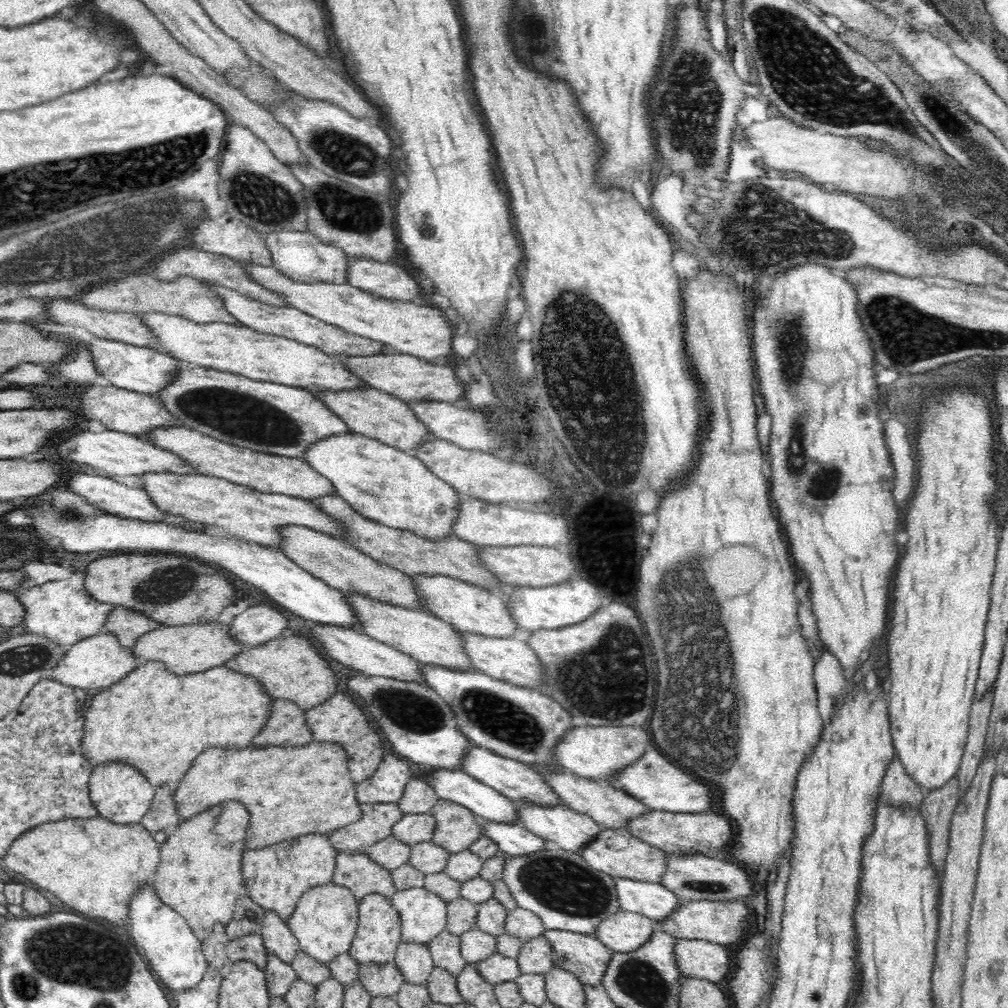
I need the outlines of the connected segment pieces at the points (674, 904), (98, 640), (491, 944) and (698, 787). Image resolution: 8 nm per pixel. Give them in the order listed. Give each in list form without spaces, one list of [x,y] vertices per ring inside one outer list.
[[[616,878],[616,893],[621,910],[647,916],[654,922],[666,922],[682,901],[662,884]]]
[[[101,632],[70,645],[70,650],[62,656],[58,666],[52,670],[52,679],[74,688],[103,690],[126,678],[140,664],[140,658],[136,658],[130,647],[122,647],[114,634]]]
[[[474,926],[470,930],[463,932],[460,936],[460,950],[462,956],[468,964],[482,961],[492,954],[496,954],[496,938],[484,930]]]
[[[652,747],[646,750],[634,762],[634,765],[612,776],[607,784],[642,801],[651,810],[664,810],[670,813],[700,813],[704,810],[710,811],[714,804],[714,792],[710,786],[698,782],[689,774],[684,774],[678,766],[670,764],[661,752],[652,750]]]

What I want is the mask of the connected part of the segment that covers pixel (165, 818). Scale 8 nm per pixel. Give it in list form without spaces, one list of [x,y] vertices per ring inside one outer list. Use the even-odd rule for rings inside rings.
[[[169,783],[155,787],[154,798],[148,812],[139,820],[148,832],[156,833],[166,826],[176,826],[180,823],[180,815],[174,803],[175,785]]]

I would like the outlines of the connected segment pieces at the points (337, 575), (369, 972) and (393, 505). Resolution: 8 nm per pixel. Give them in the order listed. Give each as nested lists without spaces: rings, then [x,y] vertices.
[[[292,525],[281,529],[280,539],[282,542],[276,546],[278,550],[297,566],[327,582],[332,588],[344,593],[361,594],[366,598],[384,601],[402,608],[426,610],[422,599],[416,595],[416,585],[410,575],[369,558],[345,540],[304,526]]]
[[[394,960],[382,964],[361,964],[358,981],[373,998],[395,996],[406,983],[404,974],[396,967]]]
[[[334,434],[314,442],[302,456],[310,466],[334,483],[337,495],[362,517],[394,529],[412,531],[420,538],[442,540],[453,534],[453,527],[461,512],[461,501],[466,497],[448,482],[438,478],[419,458],[407,451],[392,448],[363,434]]]

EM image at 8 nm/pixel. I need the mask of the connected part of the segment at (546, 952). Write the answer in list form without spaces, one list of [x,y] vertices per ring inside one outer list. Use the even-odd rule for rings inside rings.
[[[544,935],[525,940],[516,959],[521,974],[544,974],[555,967],[552,947]]]

